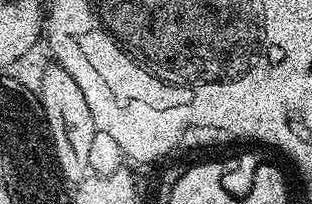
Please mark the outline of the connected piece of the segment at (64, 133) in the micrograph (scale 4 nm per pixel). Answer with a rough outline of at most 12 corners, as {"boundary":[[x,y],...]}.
{"boundary":[[50,63],[41,106],[66,182],[82,181],[97,124],[79,83]]}

